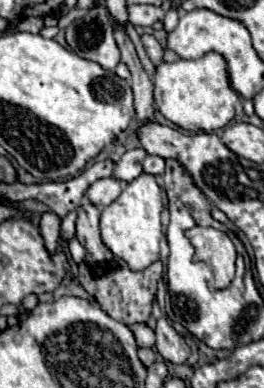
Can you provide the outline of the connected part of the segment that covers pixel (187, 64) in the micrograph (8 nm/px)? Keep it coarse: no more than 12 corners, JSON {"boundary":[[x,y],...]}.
{"boundary":[[218,53],[162,63],[156,109],[198,133],[234,119]]}

